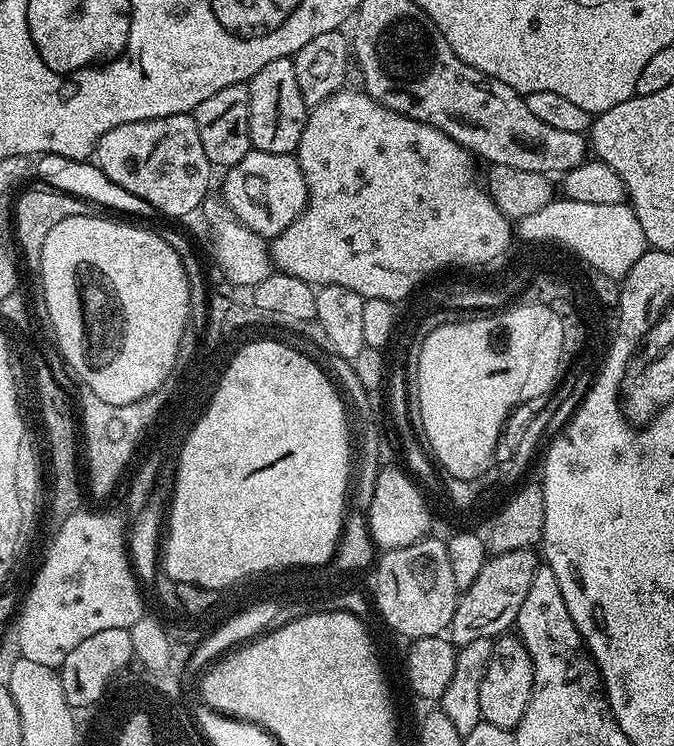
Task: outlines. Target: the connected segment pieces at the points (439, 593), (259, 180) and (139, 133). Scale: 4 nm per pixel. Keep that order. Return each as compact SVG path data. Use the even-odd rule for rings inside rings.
M429 534L410 546L389 548L375 561L376 572L376 608L380 616L400 636L408 636L409 641L427 636L438 636L449 631L458 599L458 589L450 567L450 554L443 539L435 540Z
M252 149L242 161L225 171L222 184L222 202L235 214L240 224L246 225L265 240L271 240L290 226L308 202L305 176L295 155L266 154Z
M190 114L114 126L114 130L102 134L102 138L96 143L94 163L112 182L148 202L160 216L162 214L181 218L190 210L201 207L210 196L208 187L212 184L214 169L206 158L206 150L202 150L202 141L198 139L198 126Z

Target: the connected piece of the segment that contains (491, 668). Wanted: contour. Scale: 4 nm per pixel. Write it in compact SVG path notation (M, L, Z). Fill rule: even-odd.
M505 634L499 637L493 643L486 674L478 686L478 710L481 721L499 728L515 730L522 722L522 714L526 714L526 706L530 706L533 686L534 666L519 635Z

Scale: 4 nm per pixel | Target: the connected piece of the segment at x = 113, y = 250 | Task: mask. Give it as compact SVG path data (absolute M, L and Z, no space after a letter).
M103 215L66 218L58 223L42 243L41 262L38 269L40 284L44 287L44 308L48 311L48 320L52 323L52 332L56 335L56 344L64 355L64 360L80 375L80 384L94 390L102 402L114 402L114 406L126 406L138 402L152 391L158 390L165 379L170 377L177 367L176 355L182 351L182 334L190 324L190 286L188 275L176 253L175 243L163 240L156 232L148 228L135 228L132 224L119 224L116 220L104 220Z

